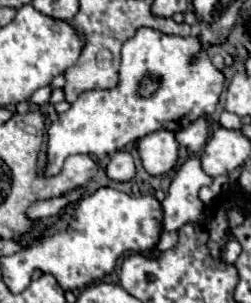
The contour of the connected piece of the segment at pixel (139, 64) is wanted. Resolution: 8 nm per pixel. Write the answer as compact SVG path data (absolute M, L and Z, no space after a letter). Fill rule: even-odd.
M140 28L130 40L122 46L122 64L120 64L120 78L118 86L112 90L88 90L78 96L76 102L70 104L70 108L64 114L58 114L58 120L54 120L48 128L48 162L46 162L46 176L56 176L62 168L66 157L73 154L112 153L124 150L130 142L136 142L144 138L146 134L158 132L158 130L172 130L178 132L186 120L198 120L202 116L214 114L220 92L224 88L224 74L212 64L208 52L200 46L198 36L168 36L154 28ZM144 74L152 74L160 78L160 88L154 96L142 98L138 96L138 80Z

